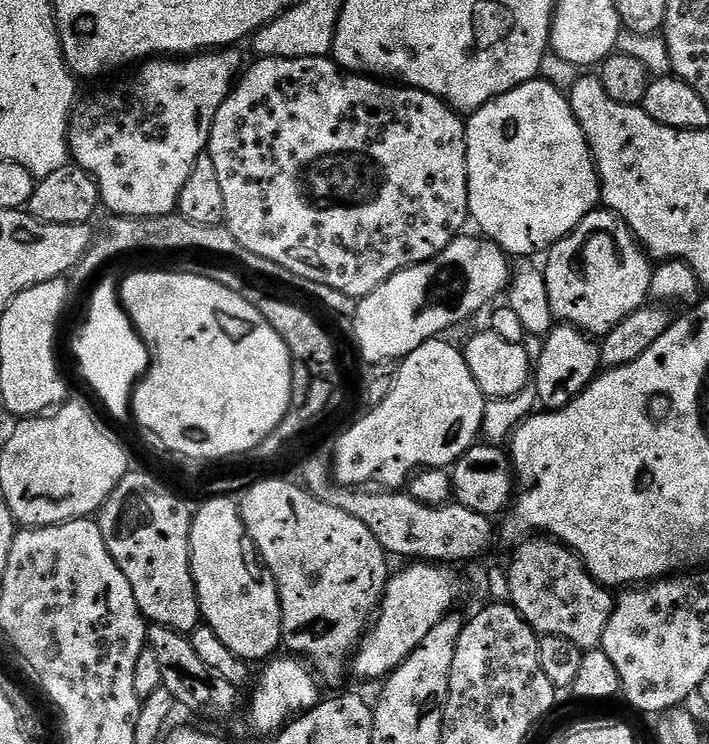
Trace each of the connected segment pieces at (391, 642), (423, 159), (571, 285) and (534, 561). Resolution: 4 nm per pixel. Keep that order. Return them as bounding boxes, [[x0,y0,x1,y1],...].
[[351,562,456,682],[206,56,470,298],[542,210,653,338],[508,538,616,650]]

